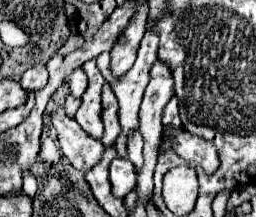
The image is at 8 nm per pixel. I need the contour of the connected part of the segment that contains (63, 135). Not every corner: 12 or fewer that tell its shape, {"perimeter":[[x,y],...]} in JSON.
{"perimeter":[[62,106],[50,118],[64,156],[90,170],[104,146],[90,138]]}

